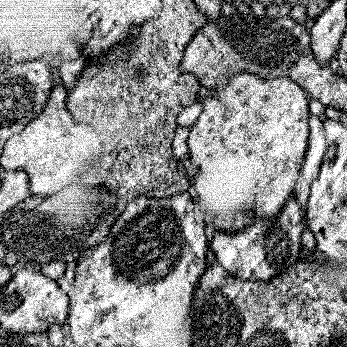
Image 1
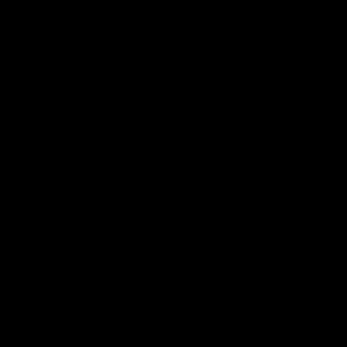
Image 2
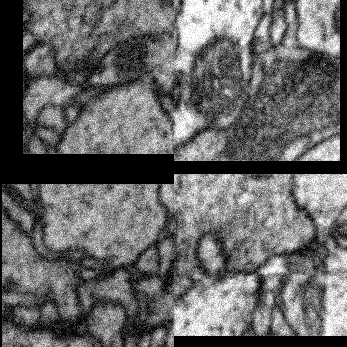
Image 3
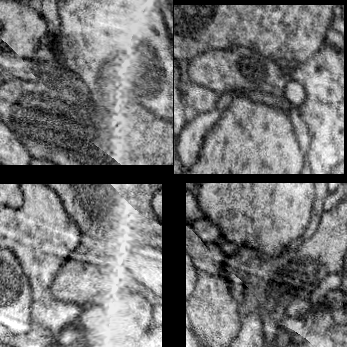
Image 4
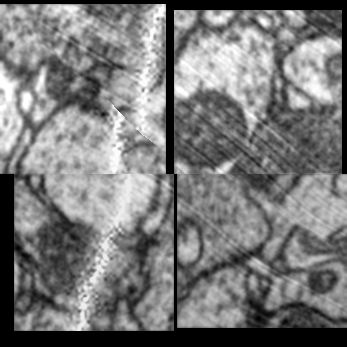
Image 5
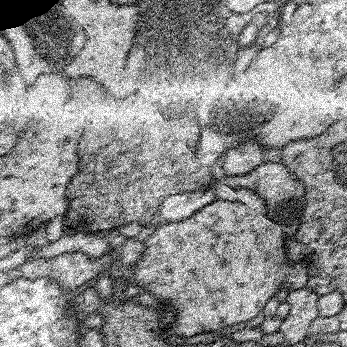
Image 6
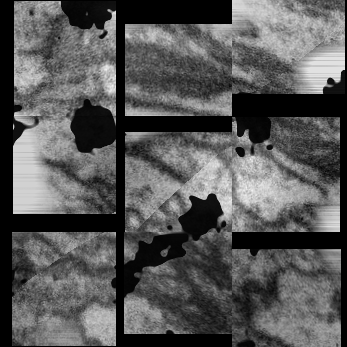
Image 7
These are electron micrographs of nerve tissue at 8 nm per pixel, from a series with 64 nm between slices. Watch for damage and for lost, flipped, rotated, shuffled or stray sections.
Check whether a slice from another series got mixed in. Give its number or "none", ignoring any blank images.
7

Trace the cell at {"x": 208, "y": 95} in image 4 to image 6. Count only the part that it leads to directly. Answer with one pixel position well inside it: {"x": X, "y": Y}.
{"x": 242, "y": 159}

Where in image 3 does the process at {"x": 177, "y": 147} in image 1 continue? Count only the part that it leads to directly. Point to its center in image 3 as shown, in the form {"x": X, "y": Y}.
{"x": 167, "y": 247}

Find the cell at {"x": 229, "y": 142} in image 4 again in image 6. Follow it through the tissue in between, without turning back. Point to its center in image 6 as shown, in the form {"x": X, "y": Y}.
{"x": 231, "y": 261}

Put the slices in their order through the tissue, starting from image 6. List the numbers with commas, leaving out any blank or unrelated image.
6, 3, 4, 5, 1

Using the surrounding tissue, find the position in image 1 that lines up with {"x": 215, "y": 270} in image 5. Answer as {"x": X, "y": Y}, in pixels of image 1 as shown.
{"x": 109, "y": 53}

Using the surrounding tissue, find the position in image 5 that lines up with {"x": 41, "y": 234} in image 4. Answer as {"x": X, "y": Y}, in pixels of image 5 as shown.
{"x": 313, "y": 214}

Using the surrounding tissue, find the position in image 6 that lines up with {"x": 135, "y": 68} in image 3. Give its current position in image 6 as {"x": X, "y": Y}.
{"x": 272, "y": 214}

